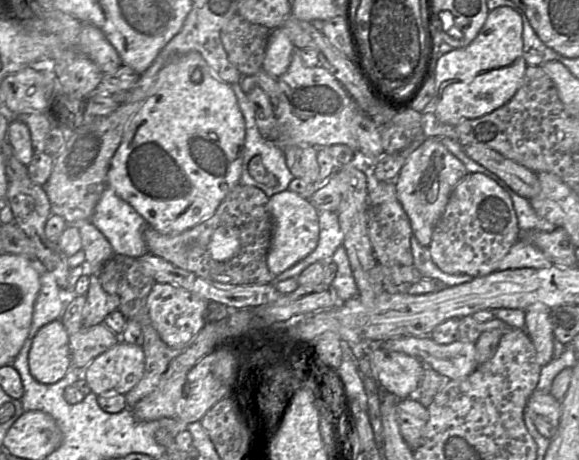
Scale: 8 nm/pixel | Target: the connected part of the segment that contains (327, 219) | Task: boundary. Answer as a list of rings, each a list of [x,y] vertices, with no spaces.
[[[322,211],[319,213],[319,242],[317,247],[308,256],[297,262],[291,268],[275,277],[274,282],[285,281],[289,278],[298,277],[311,264],[331,259],[335,251],[343,243],[337,212]]]

